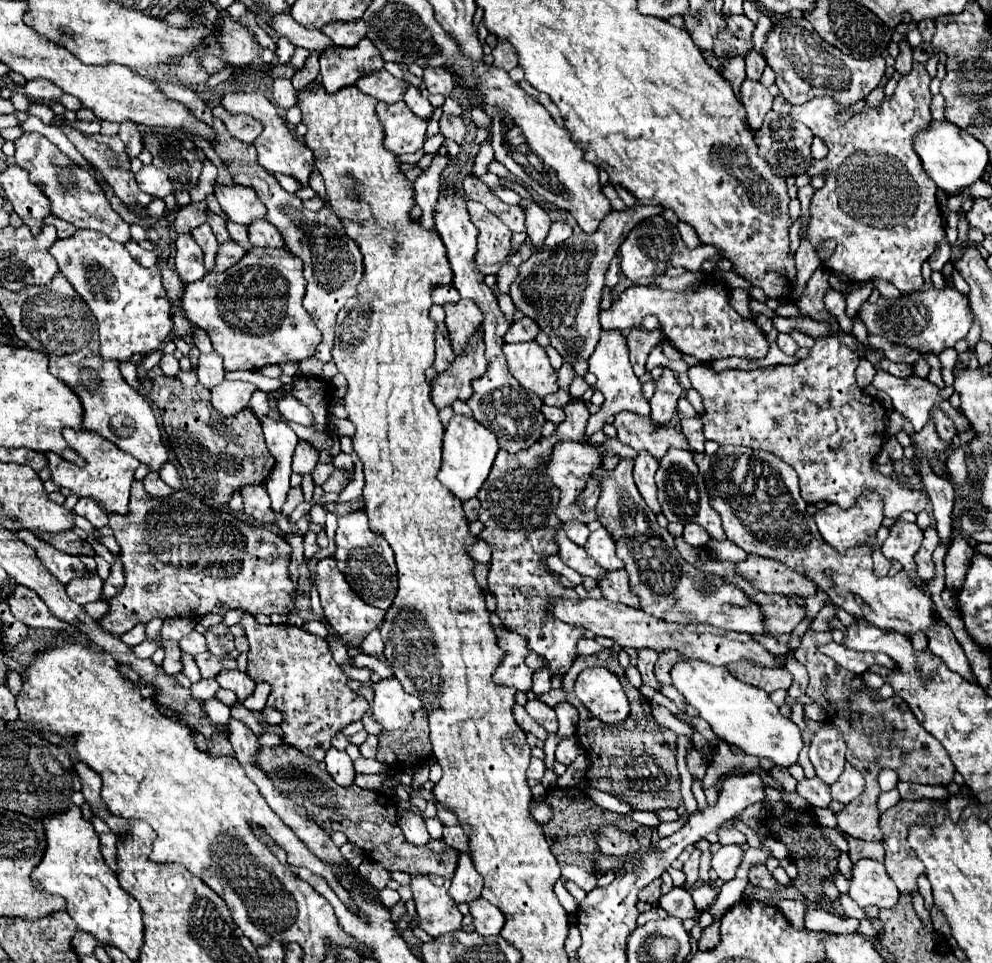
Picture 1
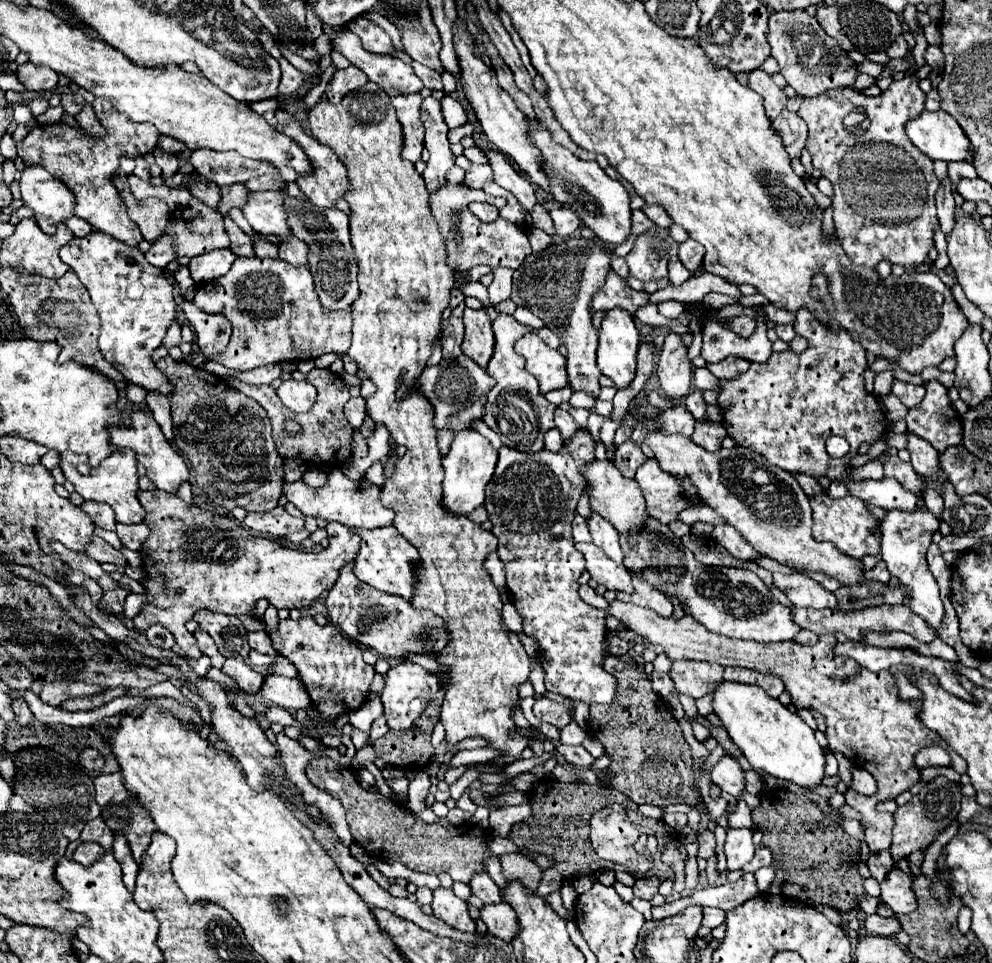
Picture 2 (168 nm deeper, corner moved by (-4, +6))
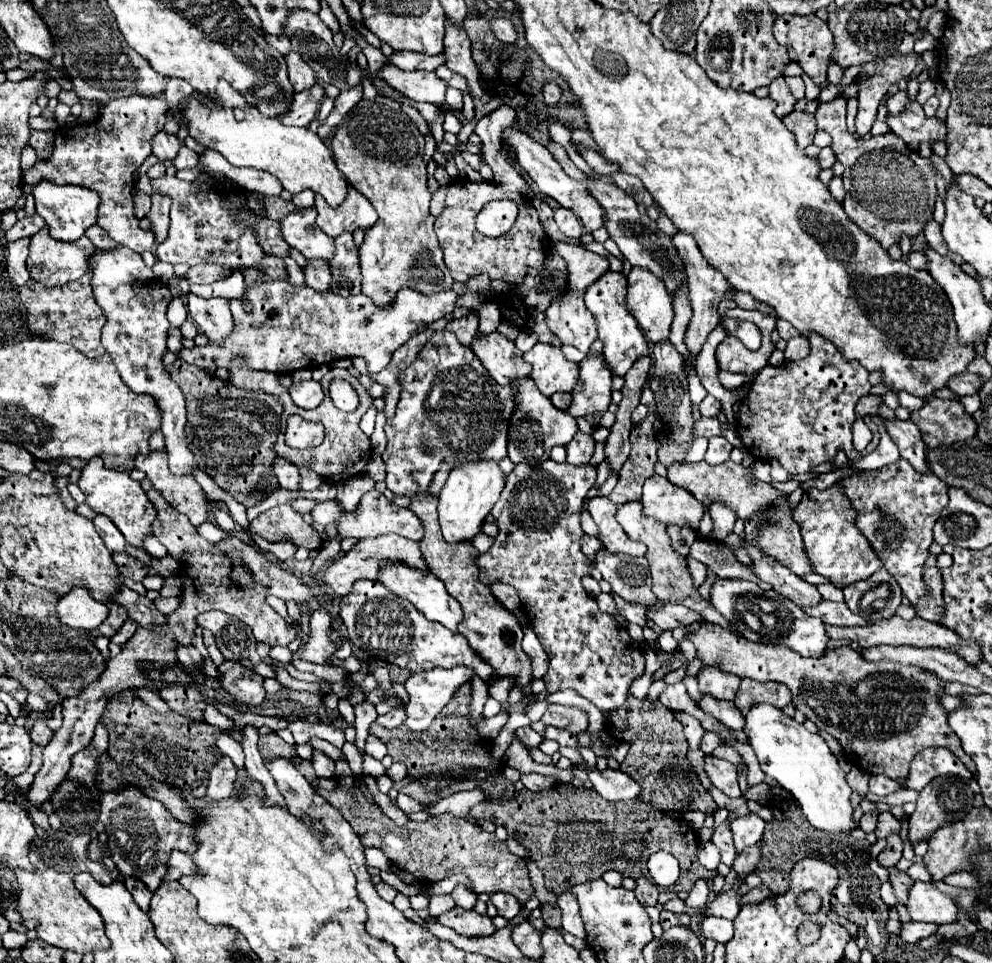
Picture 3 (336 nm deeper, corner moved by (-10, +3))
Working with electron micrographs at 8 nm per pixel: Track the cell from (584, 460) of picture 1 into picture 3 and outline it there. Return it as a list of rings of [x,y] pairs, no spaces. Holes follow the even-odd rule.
[[[630,501],[630,503],[624,503],[622,507],[618,507],[616,511],[616,519],[618,523],[622,525],[622,529],[626,531],[626,535],[634,541],[640,541],[644,543],[648,549],[646,549],[646,559],[648,559],[648,565],[650,565],[650,575],[652,575],[652,591],[654,595],[660,599],[660,601],[672,601],[672,603],[682,603],[684,599],[694,599],[696,605],[688,605],[690,609],[698,611],[706,621],[710,623],[718,623],[722,627],[728,627],[726,619],[708,603],[700,597],[698,589],[692,587],[692,577],[690,577],[690,571],[686,567],[686,559],[680,557],[672,547],[670,547],[670,539],[668,539],[668,533],[666,533],[666,527],[662,523],[658,523],[658,519],[654,517],[646,517],[642,513],[642,503],[640,501]]]

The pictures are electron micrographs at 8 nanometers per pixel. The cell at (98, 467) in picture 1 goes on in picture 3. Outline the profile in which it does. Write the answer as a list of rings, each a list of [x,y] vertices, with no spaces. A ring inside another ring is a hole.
[[[94,457],[82,469],[82,477],[78,481],[82,493],[86,495],[86,503],[96,511],[106,515],[126,537],[126,541],[134,547],[142,547],[144,537],[152,533],[152,521],[156,519],[156,509],[148,501],[144,489],[138,481],[130,477],[128,471],[114,471],[104,466],[100,457]]]

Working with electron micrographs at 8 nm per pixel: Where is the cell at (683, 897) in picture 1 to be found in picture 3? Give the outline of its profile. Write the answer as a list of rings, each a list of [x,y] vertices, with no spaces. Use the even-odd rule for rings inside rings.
[[[706,917],[702,921],[702,935],[712,937],[720,943],[728,943],[732,939],[732,921],[722,917]]]

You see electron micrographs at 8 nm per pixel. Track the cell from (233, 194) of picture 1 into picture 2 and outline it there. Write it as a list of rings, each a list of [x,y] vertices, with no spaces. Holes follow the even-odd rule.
[[[250,192],[248,204],[242,208],[248,224],[260,234],[290,236],[288,216],[282,192]]]

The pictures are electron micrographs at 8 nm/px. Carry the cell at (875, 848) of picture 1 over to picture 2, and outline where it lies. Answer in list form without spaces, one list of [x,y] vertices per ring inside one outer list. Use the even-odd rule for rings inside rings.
[[[880,852],[880,854],[872,854],[868,860],[868,868],[872,872],[872,878],[876,878],[878,882],[884,882],[886,876],[896,868],[894,860],[890,856],[890,852]]]

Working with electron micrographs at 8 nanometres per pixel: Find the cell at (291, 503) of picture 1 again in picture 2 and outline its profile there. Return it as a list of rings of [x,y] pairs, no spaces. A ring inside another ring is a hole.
[[[332,467],[328,471],[326,486],[312,488],[306,486],[302,480],[296,480],[284,484],[284,494],[302,514],[312,518],[322,518],[326,522],[340,522],[348,528],[382,528],[382,526],[392,526],[394,522],[394,512],[380,502],[380,488],[376,484],[370,484],[368,480],[350,480],[338,467]],[[326,492],[332,494],[326,496]]]

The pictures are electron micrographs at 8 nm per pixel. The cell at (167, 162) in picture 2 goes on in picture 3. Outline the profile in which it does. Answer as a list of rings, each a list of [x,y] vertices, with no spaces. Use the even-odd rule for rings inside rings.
[[[158,133],[152,141],[152,153],[160,159],[160,161],[174,161],[176,155],[178,155],[178,139],[174,135],[168,135],[168,133]]]

